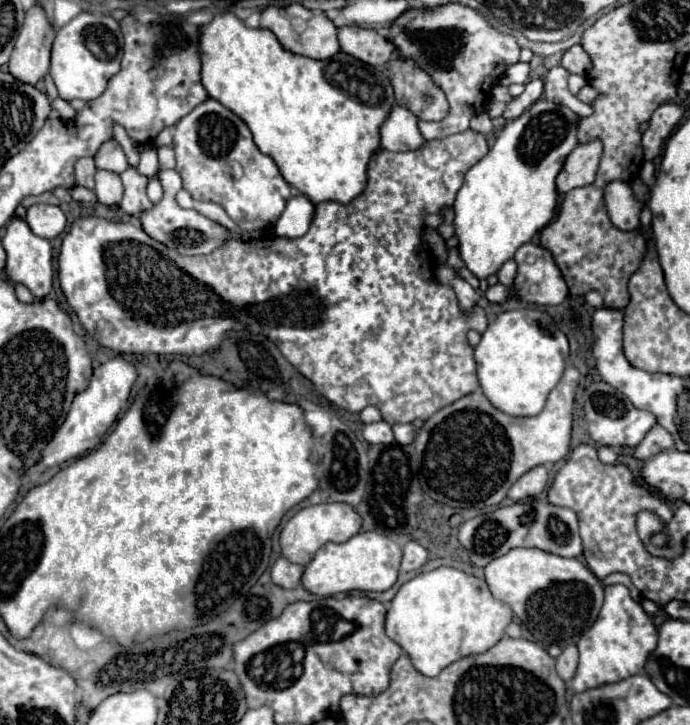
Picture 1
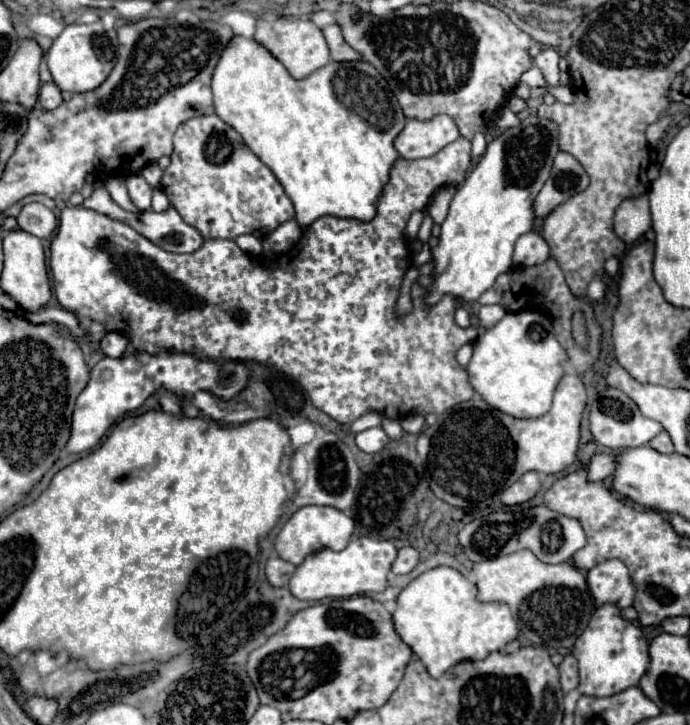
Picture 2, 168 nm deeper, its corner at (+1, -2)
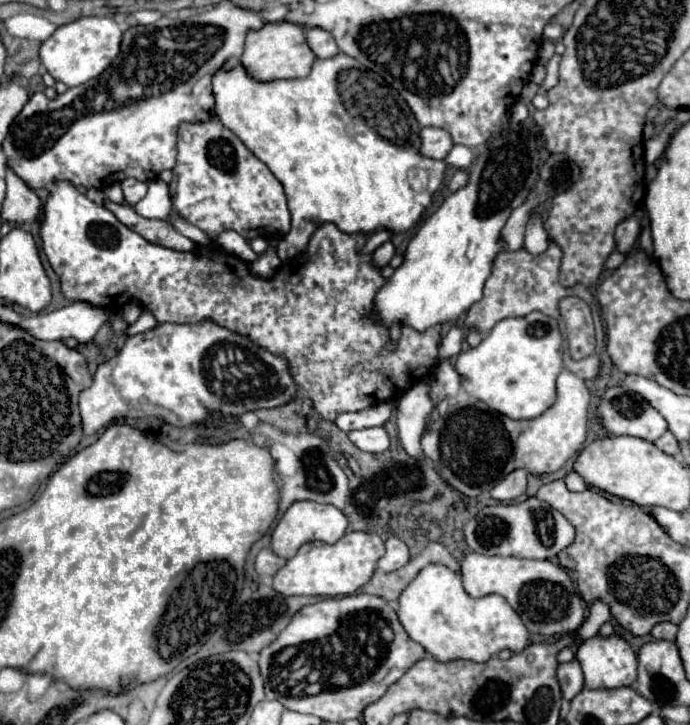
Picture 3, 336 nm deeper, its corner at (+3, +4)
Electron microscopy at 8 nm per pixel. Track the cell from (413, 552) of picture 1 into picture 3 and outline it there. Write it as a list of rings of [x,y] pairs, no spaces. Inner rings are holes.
[[[397,537],[387,539],[385,547],[387,547],[387,553],[385,553],[385,555],[379,559],[379,563],[377,563],[377,567],[383,569],[383,571],[401,569],[401,567],[411,559],[411,557],[409,557],[409,547],[407,547],[401,539],[397,539]]]

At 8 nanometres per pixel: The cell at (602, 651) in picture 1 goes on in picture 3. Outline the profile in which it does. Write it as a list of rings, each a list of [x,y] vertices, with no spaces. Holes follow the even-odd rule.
[[[617,633],[609,637],[595,635],[591,639],[581,641],[575,659],[581,663],[587,689],[617,689],[617,687],[631,685],[637,679],[637,655],[633,647],[625,641],[625,637]]]

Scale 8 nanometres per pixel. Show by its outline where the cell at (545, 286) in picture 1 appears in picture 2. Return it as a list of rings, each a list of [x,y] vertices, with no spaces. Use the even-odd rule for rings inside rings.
[[[529,231],[521,235],[519,241],[515,243],[513,265],[517,267],[531,267],[543,263],[547,257],[549,257],[549,245],[537,231]]]

